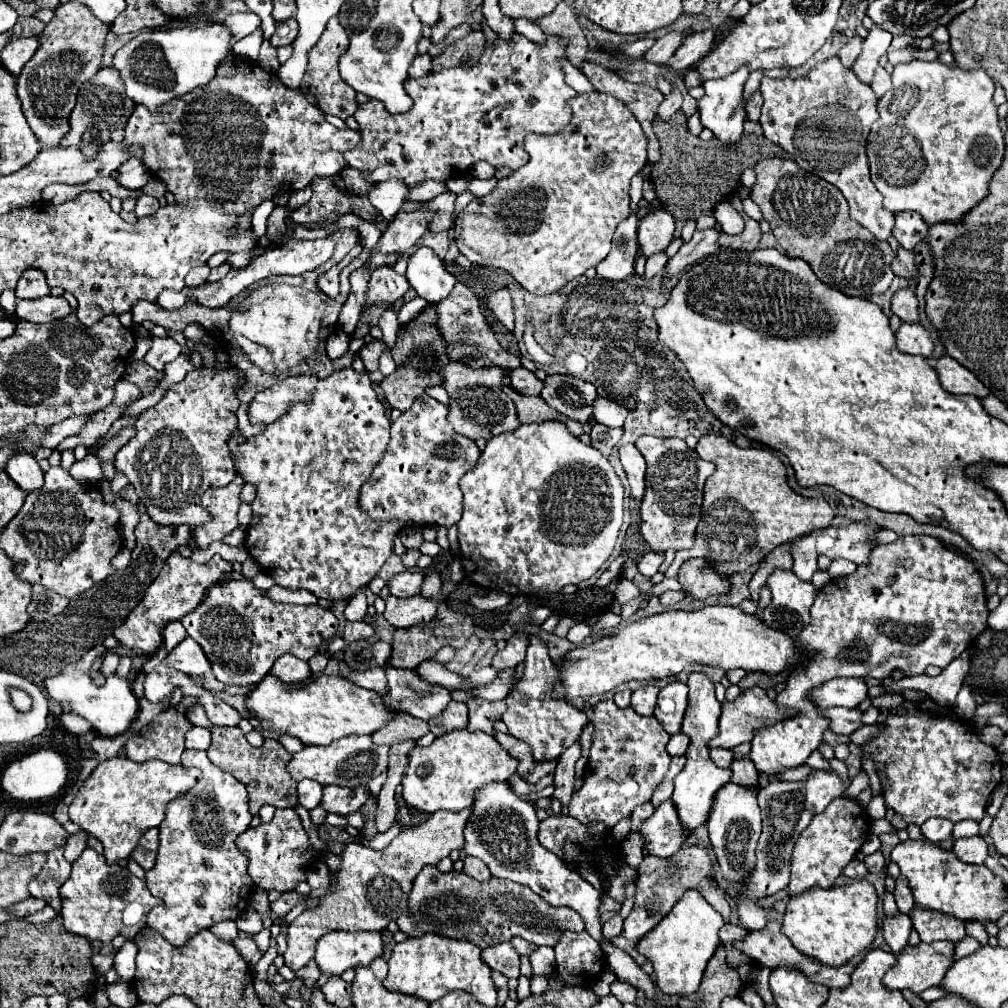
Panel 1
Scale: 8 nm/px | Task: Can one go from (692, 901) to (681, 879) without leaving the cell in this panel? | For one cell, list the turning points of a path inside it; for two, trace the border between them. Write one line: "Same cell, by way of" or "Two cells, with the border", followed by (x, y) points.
Two cells, with the border (659, 923), (688, 890), (697, 890), (702, 894), (708, 901), (708, 904), (713, 906), (714, 910), (723, 916), (725, 923)

